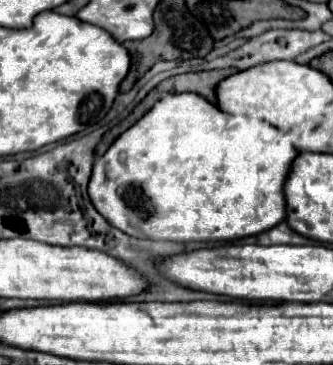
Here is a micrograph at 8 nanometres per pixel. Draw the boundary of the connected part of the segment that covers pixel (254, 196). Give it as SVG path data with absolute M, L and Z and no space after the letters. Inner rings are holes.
M191 92L167 94L167 98L159 100L139 122L135 122L129 130L125 130L99 160L95 160L93 176L91 176L91 182L89 182L89 196L91 196L91 202L95 204L97 212L103 214L111 226L123 230L125 234L129 234L133 238L169 240L169 242L229 242L229 240L245 238L245 236L251 236L251 234L261 234L263 230L277 226L279 222L285 220L287 212L285 212L283 186L285 186L285 180L289 176L289 170L291 170L297 154L299 154L299 144L293 142L291 132L281 132L281 130L277 130L275 126L271 126L263 120L225 114L215 104L207 102L199 94L191 94ZM137 190L143 198L143 202L139 206L135 204L135 192Z

